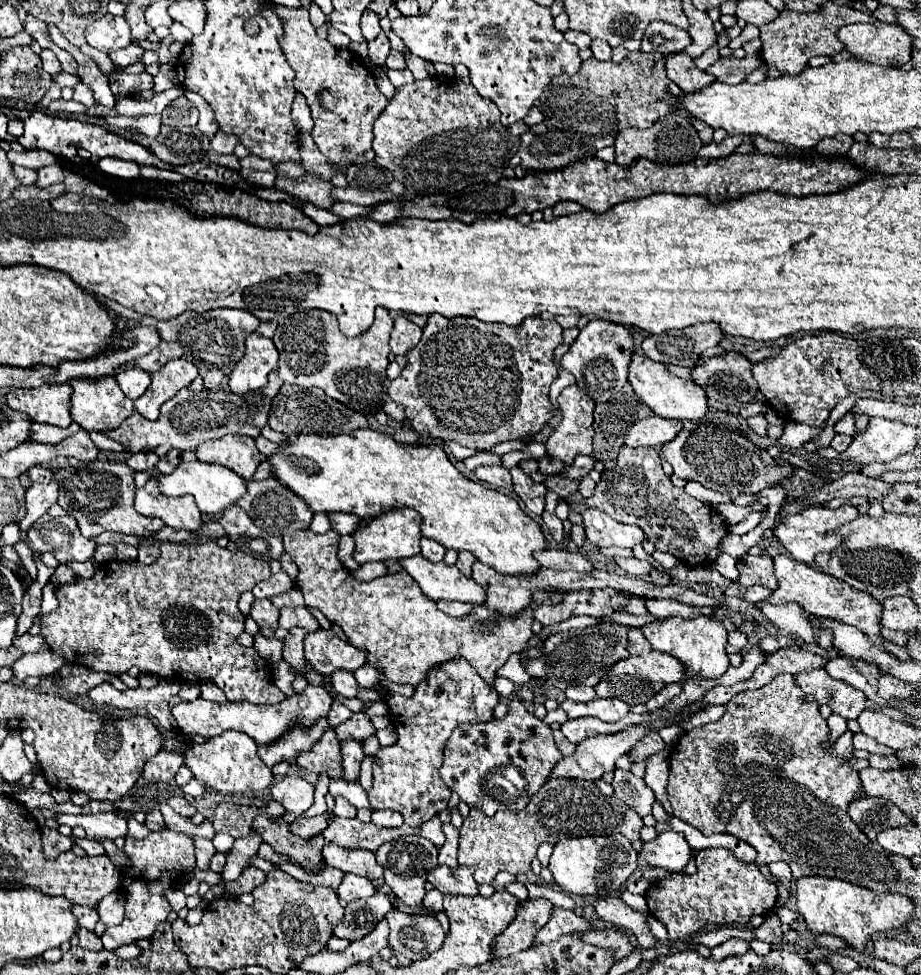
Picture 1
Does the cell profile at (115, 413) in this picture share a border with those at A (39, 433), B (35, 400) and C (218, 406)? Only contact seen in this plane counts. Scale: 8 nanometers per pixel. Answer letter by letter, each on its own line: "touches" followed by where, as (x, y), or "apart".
A: touches (78, 424)
B: touches (69, 401)
C: touches (120, 423)

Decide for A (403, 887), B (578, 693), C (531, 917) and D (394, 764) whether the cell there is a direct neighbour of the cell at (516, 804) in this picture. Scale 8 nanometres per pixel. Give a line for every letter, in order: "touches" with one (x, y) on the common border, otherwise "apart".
A: apart
B: apart
C: apart
D: touches (446, 745)

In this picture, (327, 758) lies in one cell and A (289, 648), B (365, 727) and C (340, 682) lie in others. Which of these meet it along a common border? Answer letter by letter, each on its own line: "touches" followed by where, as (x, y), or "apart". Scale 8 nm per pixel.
A: apart
B: touches (337, 735)
C: apart

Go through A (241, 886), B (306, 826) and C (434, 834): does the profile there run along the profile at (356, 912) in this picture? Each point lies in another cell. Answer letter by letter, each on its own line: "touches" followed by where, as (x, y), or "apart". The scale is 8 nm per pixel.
A: apart
B: apart
C: apart

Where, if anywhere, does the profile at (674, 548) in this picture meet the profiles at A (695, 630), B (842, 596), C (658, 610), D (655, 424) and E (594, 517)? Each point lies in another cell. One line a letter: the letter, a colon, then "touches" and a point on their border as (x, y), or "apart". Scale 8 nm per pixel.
A: apart
B: apart
C: apart
D: touches (638, 447)
E: touches (616, 520)

